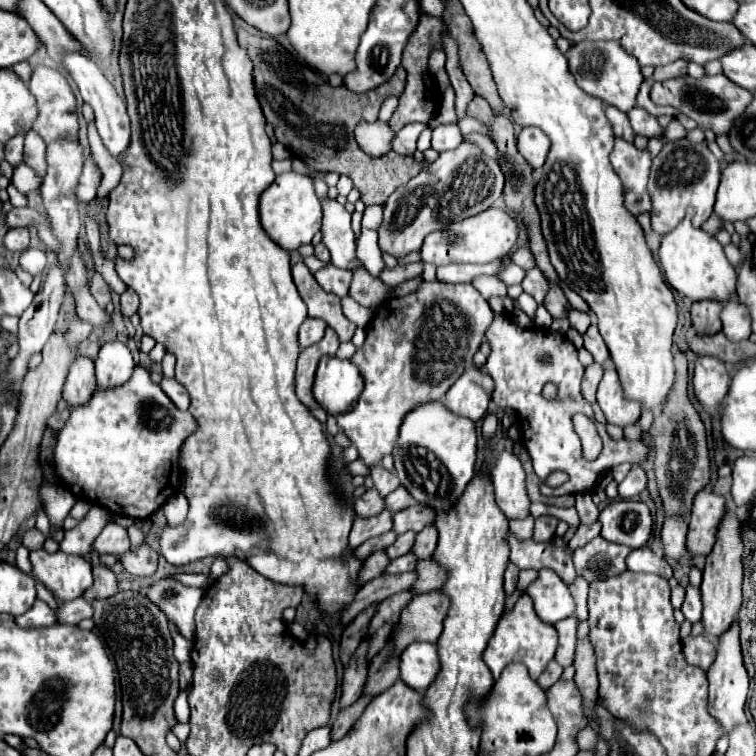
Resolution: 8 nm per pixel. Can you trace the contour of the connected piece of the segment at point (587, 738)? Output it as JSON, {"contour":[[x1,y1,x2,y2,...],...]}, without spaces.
{"contour":[[591,725,585,727,585,729,579,733,577,743,579,743,579,749,595,749,595,743,597,743,597,733,595,733,595,729,591,729]]}

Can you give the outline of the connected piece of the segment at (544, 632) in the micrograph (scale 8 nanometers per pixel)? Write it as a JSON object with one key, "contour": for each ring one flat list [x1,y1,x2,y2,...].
{"contour":[[523,593,519,597,519,601,513,605,513,609,505,611,499,619,499,623,495,625,493,637,489,639,489,645,485,649,485,663,493,673,493,679,499,679,501,671,505,665,509,663,525,663,525,667,529,669,531,679,537,679,543,669,547,667,547,663,553,659,557,649,557,631,555,627,543,623,535,609,533,609,533,601,527,593]]}

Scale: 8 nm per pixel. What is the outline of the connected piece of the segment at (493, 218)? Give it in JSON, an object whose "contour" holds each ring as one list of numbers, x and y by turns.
{"contour":[[489,207,483,213,477,213,473,217,467,217,459,223,449,225,445,231,429,233,421,247,421,259,433,261,435,265,489,263,489,261,495,261,499,257,513,253,517,237,519,237,519,227,517,227,515,217,499,207]]}

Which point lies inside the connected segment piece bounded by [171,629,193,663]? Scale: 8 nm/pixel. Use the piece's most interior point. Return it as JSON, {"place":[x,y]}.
{"place":[182,646]}

